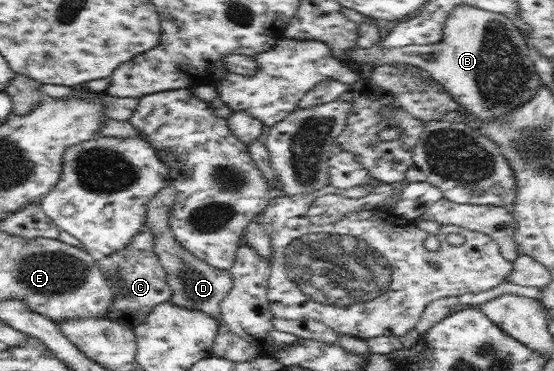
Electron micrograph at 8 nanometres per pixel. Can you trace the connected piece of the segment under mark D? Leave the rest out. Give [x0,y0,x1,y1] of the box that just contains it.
[144,184,233,321]

